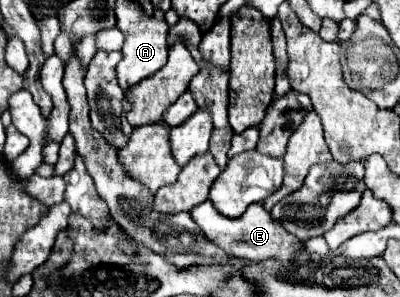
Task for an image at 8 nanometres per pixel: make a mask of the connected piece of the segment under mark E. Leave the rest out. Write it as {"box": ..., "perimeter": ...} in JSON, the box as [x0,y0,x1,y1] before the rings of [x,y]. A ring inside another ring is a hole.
{"box":[190,200,304,262],"perimeter":[[[210,200],[198,204],[190,212],[194,216],[194,222],[202,228],[204,236],[224,248],[230,256],[236,258],[246,258],[250,262],[262,262],[268,258],[278,258],[278,260],[294,260],[296,252],[302,250],[304,242],[298,240],[294,234],[286,232],[278,220],[274,220],[260,204],[252,204],[238,220],[228,220],[222,214],[218,214],[212,206]]]}

